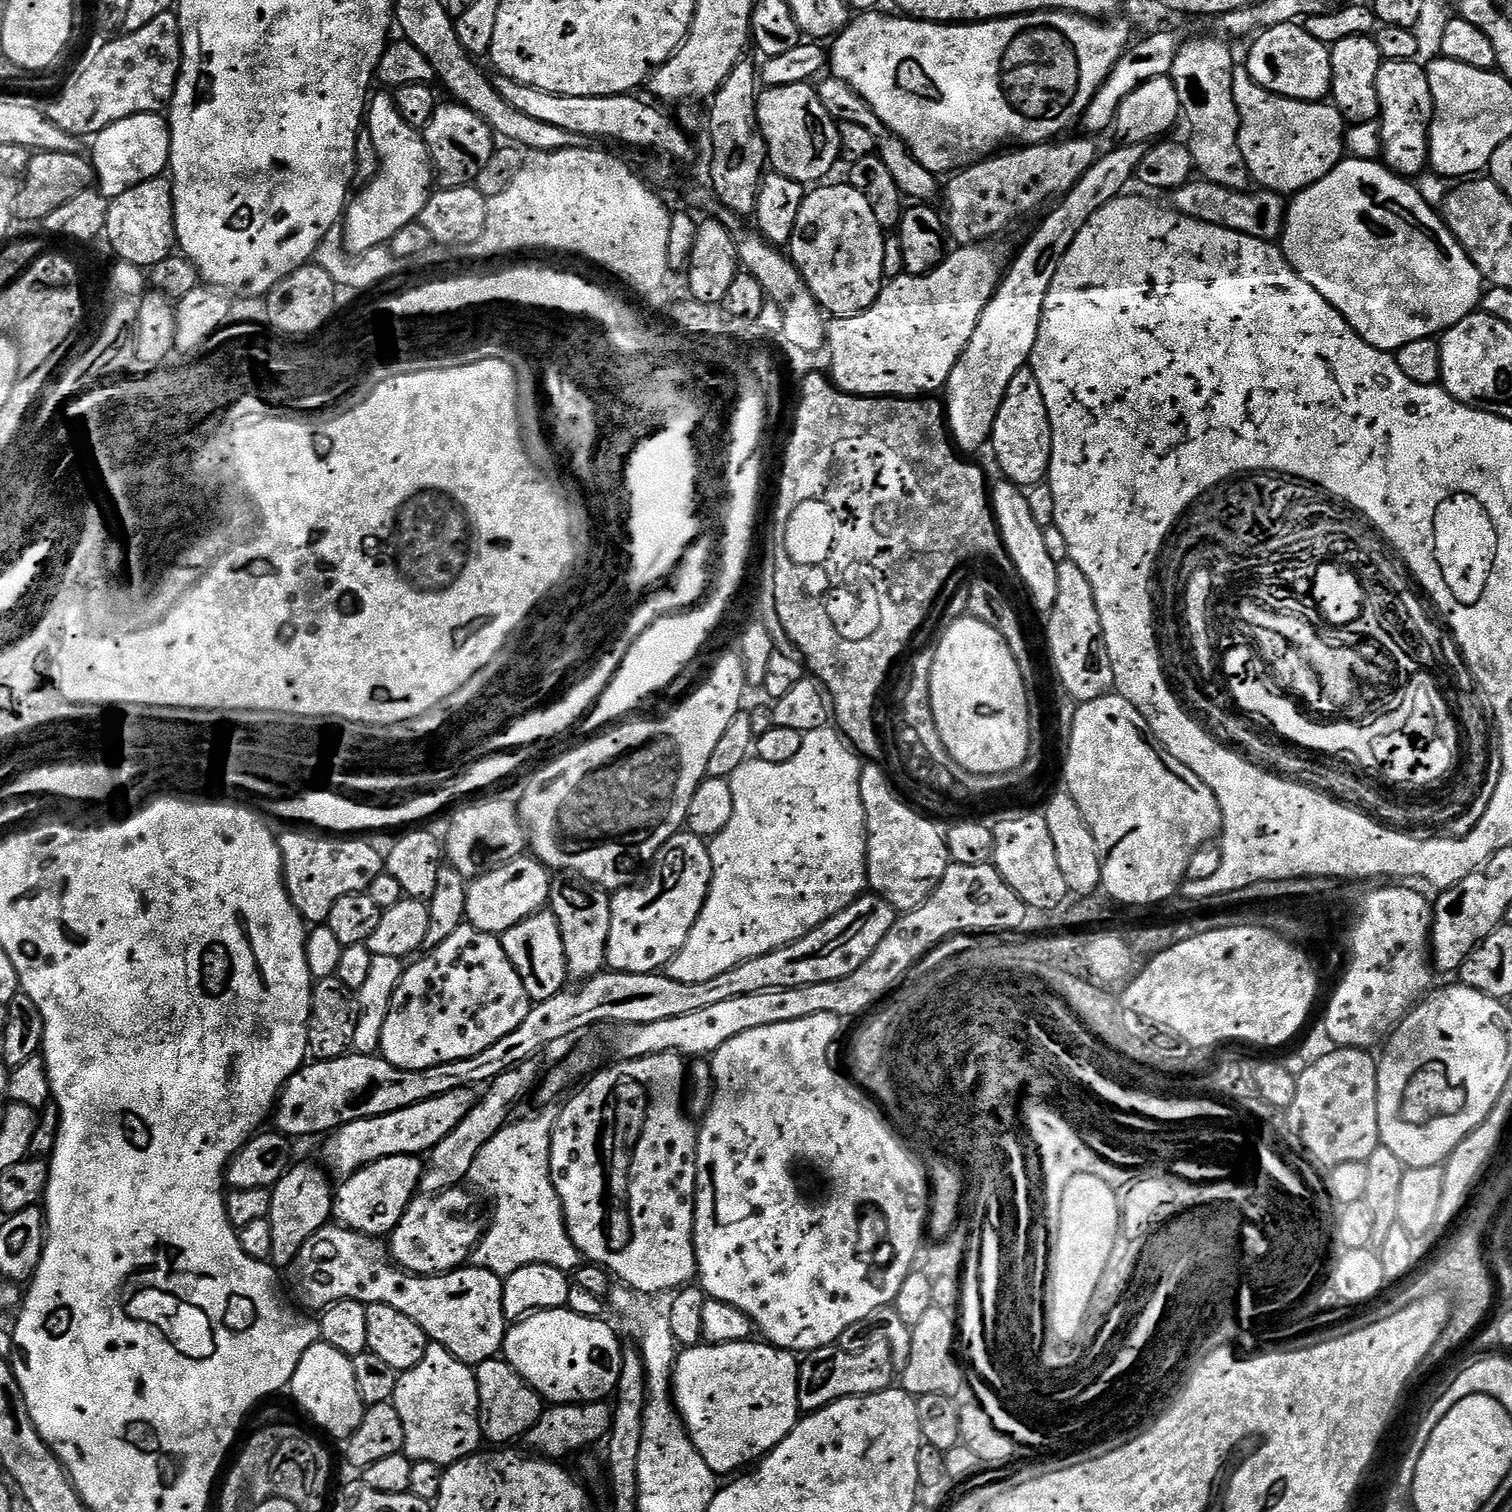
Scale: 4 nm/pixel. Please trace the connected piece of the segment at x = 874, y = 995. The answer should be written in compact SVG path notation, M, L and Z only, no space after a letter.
M952 862L949 863L946 874L934 890L934 894L930 894L930 898L922 902L922 906L897 915L890 934L886 934L878 950L874 950L874 954L870 954L868 961L858 970L854 970L854 974L834 982L814 982L810 986L766 990L762 994L742 994L742 998L729 998L727 1002L717 1002L714 1006L691 1014L681 1014L678 1018L666 1018L666 1022L625 1024L617 1031L620 1033L617 1034L612 1048L617 1052L620 1060L637 1060L643 1056L666 1052L679 1052L685 1058L691 1058L691 1056L708 1058L722 1046L726 1046L730 1038L738 1038L738 1034L746 1034L746 1030L758 1030L758 1026L778 1026L778 1022L798 1022L798 1018L810 1018L814 1014L834 1014L841 1018L856 1016L859 1012L866 1011L871 1004L879 1005L929 952L933 952L945 940L965 934L1008 932L1011 928L1022 927L1027 922L1028 915L1030 915L1028 905L1022 902L1022 898L1018 898L1018 894L1014 894L1014 890L1010 890L1008 883L991 863L966 866Z

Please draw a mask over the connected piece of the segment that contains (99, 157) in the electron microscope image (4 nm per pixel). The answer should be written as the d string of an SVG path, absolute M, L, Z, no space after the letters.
M154 112L122 118L106 126L106 130L96 133L91 144L90 159L94 184L109 202L142 182L163 177L170 168L172 130L167 119Z

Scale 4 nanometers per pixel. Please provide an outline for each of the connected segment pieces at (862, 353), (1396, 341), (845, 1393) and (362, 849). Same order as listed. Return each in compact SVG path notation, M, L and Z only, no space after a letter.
M977 242L957 247L957 252L949 251L944 257L944 261L938 265L933 272L927 272L924 276L909 276L907 274L887 281L880 290L880 296L868 307L865 312L858 314L854 318L842 318L841 320L832 318L826 324L826 357L828 364L832 367L830 379L842 392L847 392L854 396L871 396L873 398L920 398L925 394L936 394L936 391L943 389L948 383L950 374L958 362L958 358L966 350L970 338L974 338L974 330L982 318L982 310L992 301L996 287L1001 282L1002 273L1010 260L1010 252L1004 248L991 248L993 245L988 242Z
M1384 60L1376 89L1380 99L1380 151L1382 159L1397 173L1375 159L1341 160L1322 182L1314 182L1314 186L1291 197L1284 217L1282 251L1292 270L1310 282L1362 339L1394 354L1406 342L1439 337L1462 318L1471 316L1481 303L1486 281L1444 224L1441 213L1426 204L1412 180L1400 177L1419 177L1429 167L1428 129L1434 109L1425 65L1416 60Z
M886 1342L866 1346L866 1350L851 1352L838 1346L819 1348L807 1353L800 1360L800 1377L798 1378L798 1402L801 1413L817 1412L820 1408L830 1406L839 1400L851 1396L869 1396L884 1392L893 1387L898 1374L894 1370L894 1358Z
M304 832L279 833L280 857L284 860L284 884L300 915L312 926L323 925L338 898L367 892L370 882L385 871L385 853L367 844L364 838L329 838L324 834L307 836Z

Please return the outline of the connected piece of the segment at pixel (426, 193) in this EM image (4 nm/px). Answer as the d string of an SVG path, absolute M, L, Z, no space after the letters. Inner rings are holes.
M391 91L378 92L371 97L366 109L366 130L374 138L380 169L376 177L361 187L364 189L357 196L355 193L349 199L342 217L344 247L352 254L387 245L402 226L419 221L420 212L434 191L432 157L428 155L423 135L406 126Z

